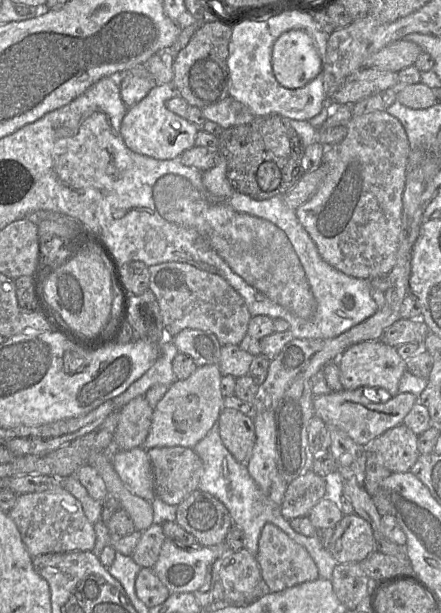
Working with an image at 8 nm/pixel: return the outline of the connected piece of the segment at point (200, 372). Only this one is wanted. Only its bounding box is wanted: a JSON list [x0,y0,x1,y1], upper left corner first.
[142,364,224,450]

